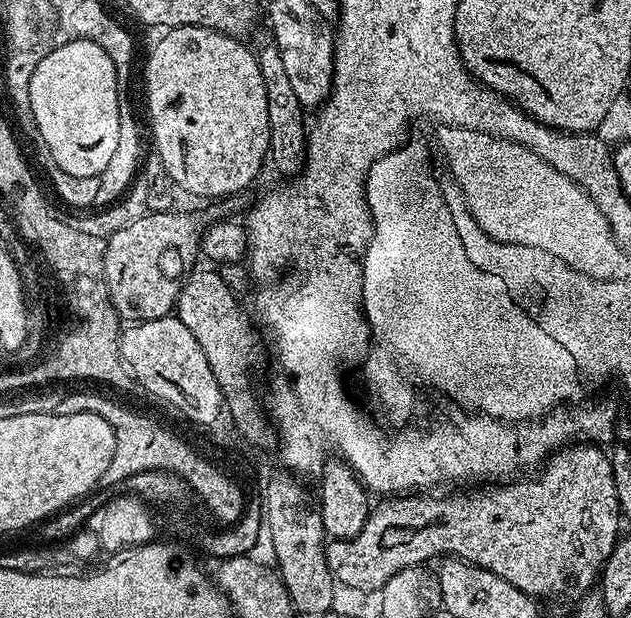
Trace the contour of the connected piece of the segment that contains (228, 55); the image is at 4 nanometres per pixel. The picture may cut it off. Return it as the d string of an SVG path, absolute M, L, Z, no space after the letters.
M175 26L173 28L167 29L166 34L154 47L150 50L150 55L146 58L146 106L150 109L150 130L154 133L154 146L158 149L158 158L162 161L162 166L166 169L166 174L179 186L182 190L187 190L190 194L195 194L198 198L210 198L206 200L222 200L218 198L226 198L229 194L238 194L258 173L262 170L262 161L265 163L267 161L270 152L270 133L268 132L268 96L264 96L264 76L260 76L260 64L258 63L258 55L252 49L249 50L245 45L245 41L233 38L227 34L221 34L215 30L209 30L208 28L200 28L199 26Z

